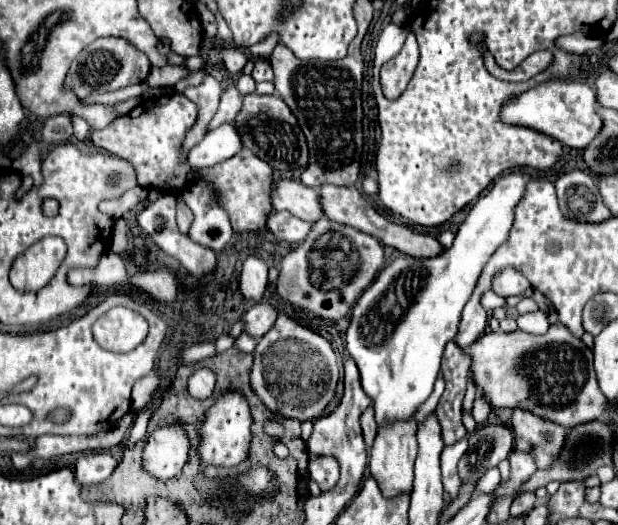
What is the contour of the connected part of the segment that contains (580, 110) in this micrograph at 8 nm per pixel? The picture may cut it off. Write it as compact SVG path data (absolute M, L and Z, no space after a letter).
M551 78L519 96L511 96L503 104L501 120L509 126L523 126L535 132L543 132L569 148L587 148L601 130L601 118L597 116L595 108L595 90L587 82L573 78Z

